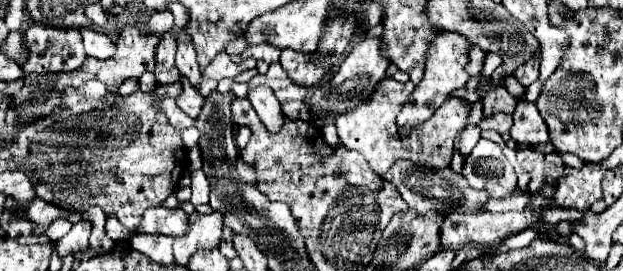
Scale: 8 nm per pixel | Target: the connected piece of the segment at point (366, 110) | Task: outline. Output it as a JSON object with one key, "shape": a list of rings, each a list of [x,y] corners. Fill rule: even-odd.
{"shape":[[[380,81],[380,87],[376,87],[376,93],[354,111],[348,111],[336,119],[338,137],[346,149],[354,149],[366,157],[370,163],[370,169],[376,175],[384,175],[398,160],[412,161],[419,167],[427,169],[444,169],[450,166],[452,151],[454,151],[454,137],[456,133],[466,125],[466,117],[470,115],[470,101],[468,99],[448,99],[438,111],[436,117],[428,119],[424,125],[414,129],[408,137],[400,137],[398,129],[394,125],[396,115],[400,113],[400,107],[406,103],[408,97],[404,97],[404,87],[408,87],[408,95],[412,93],[412,83],[400,83],[400,97],[396,97],[396,81]]]}

